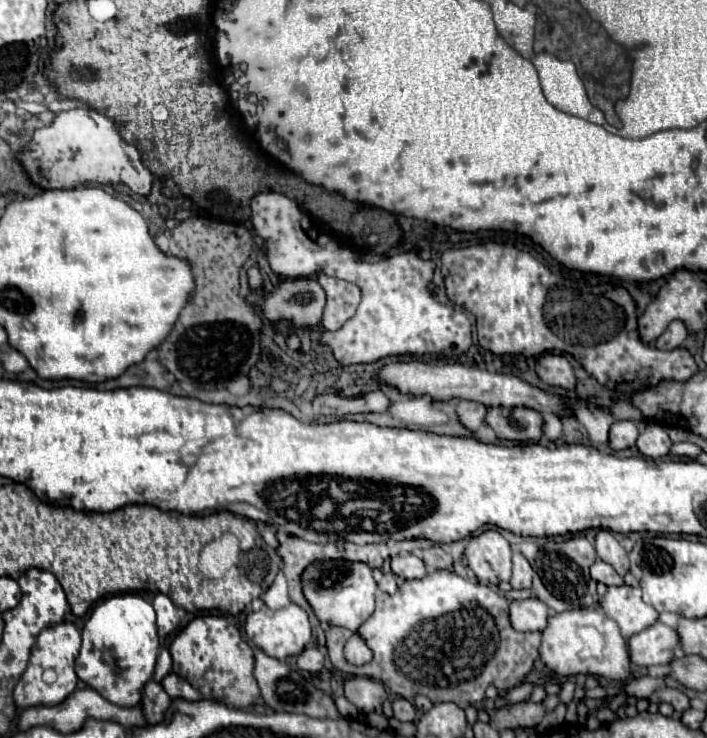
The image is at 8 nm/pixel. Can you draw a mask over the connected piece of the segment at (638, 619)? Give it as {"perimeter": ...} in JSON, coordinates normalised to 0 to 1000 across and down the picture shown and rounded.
{"perimeter":[[[864,794],[850,813],[850,827],[876,846],[878,862],[893,864],[929,843],[929,827],[909,816],[907,797]]]}

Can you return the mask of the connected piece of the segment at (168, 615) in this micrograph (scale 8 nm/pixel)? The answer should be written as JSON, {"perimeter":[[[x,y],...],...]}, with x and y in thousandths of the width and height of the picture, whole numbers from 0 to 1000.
{"perimeter":[[[222,805],[216,810],[216,824],[222,829],[222,851],[225,851],[225,862],[242,862],[250,851],[253,851],[253,837],[248,832],[248,821],[239,813],[239,808],[233,805]]]}

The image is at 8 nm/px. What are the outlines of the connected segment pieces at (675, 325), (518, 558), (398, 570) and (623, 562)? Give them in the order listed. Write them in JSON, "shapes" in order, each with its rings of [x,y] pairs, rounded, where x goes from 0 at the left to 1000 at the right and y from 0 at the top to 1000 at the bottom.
{"shapes":[[[[952,434],[943,447],[929,458],[929,472],[932,474],[952,474],[952,472],[960,472],[972,458],[972,444],[963,434]]],[[[726,748],[726,783],[723,783],[726,799],[751,797],[751,783],[754,783],[751,764],[743,759],[737,748]]],[[[576,751],[570,756],[562,756],[553,762],[553,770],[562,780],[573,783],[573,786],[587,786],[587,783],[598,783],[604,775],[601,775],[601,764],[595,756],[584,753],[584,751]]],[[[847,718],[842,726],[842,743],[844,743],[844,753],[864,764],[878,780],[884,780],[890,775],[890,756],[887,748],[881,745],[881,740],[864,726],[861,718]]]]}

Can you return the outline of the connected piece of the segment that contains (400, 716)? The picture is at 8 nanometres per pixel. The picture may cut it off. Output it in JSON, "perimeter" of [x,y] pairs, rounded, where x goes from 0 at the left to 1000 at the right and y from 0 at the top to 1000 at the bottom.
{"perimeter":[[[562,946],[559,951],[556,951],[556,965],[559,965],[559,973],[562,976],[576,976],[576,978],[581,978],[581,976],[587,976],[587,957],[579,951],[579,949],[573,949],[573,946]]]}

